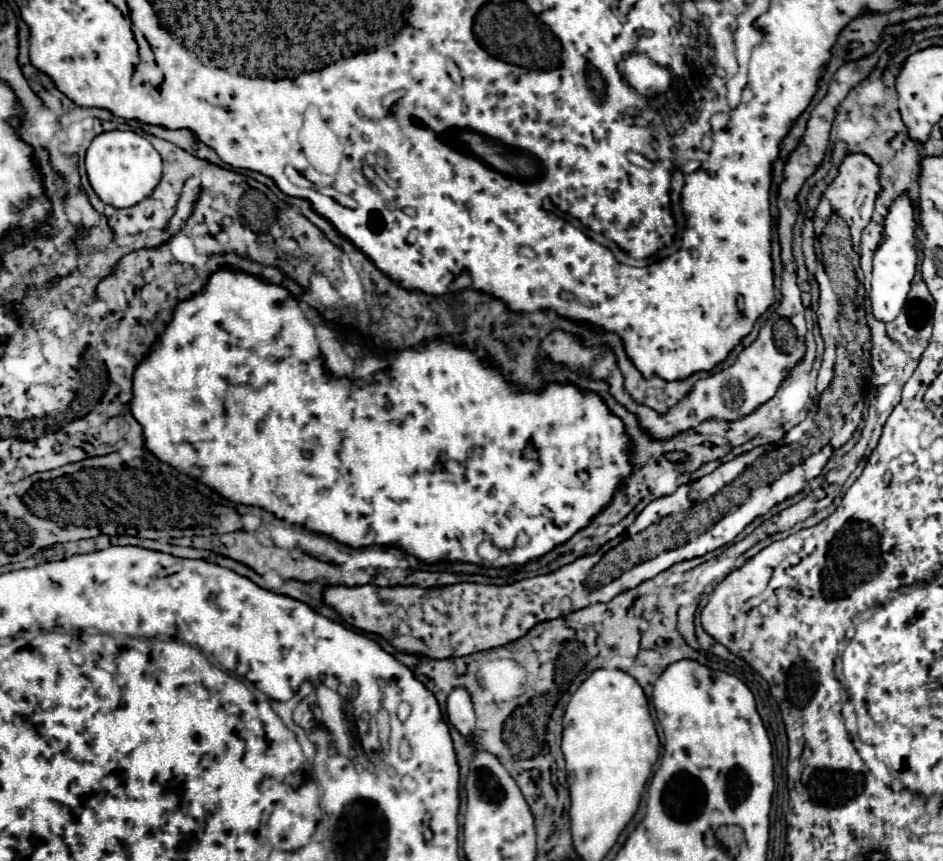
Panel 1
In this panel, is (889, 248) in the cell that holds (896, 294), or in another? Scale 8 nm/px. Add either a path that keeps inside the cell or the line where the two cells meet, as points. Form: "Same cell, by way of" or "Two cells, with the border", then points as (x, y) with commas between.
Same cell, by way of (889, 293)

